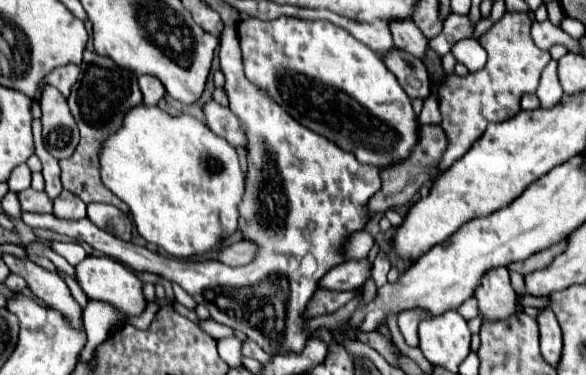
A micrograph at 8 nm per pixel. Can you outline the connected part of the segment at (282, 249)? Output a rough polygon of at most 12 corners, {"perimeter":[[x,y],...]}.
{"perimeter":[[220,36],[246,134],[250,264],[176,260],[88,218],[20,218],[180,284],[264,352],[368,224],[380,170],[298,124]]}

